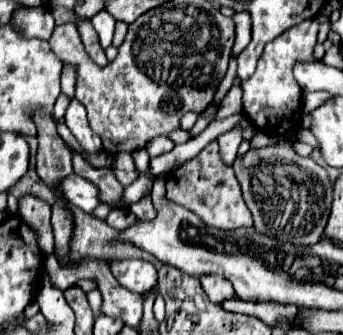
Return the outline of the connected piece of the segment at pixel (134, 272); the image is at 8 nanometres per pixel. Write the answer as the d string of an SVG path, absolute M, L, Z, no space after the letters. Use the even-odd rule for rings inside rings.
M143 259L113 261L111 271L115 279L133 293L145 293L157 285L157 269Z

